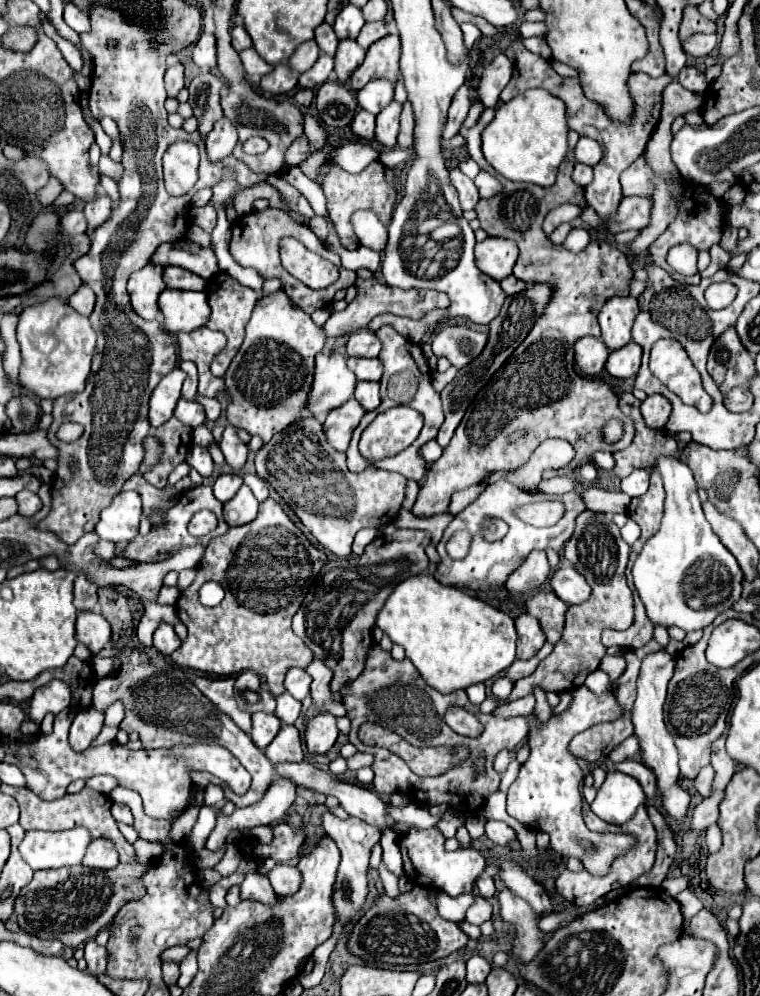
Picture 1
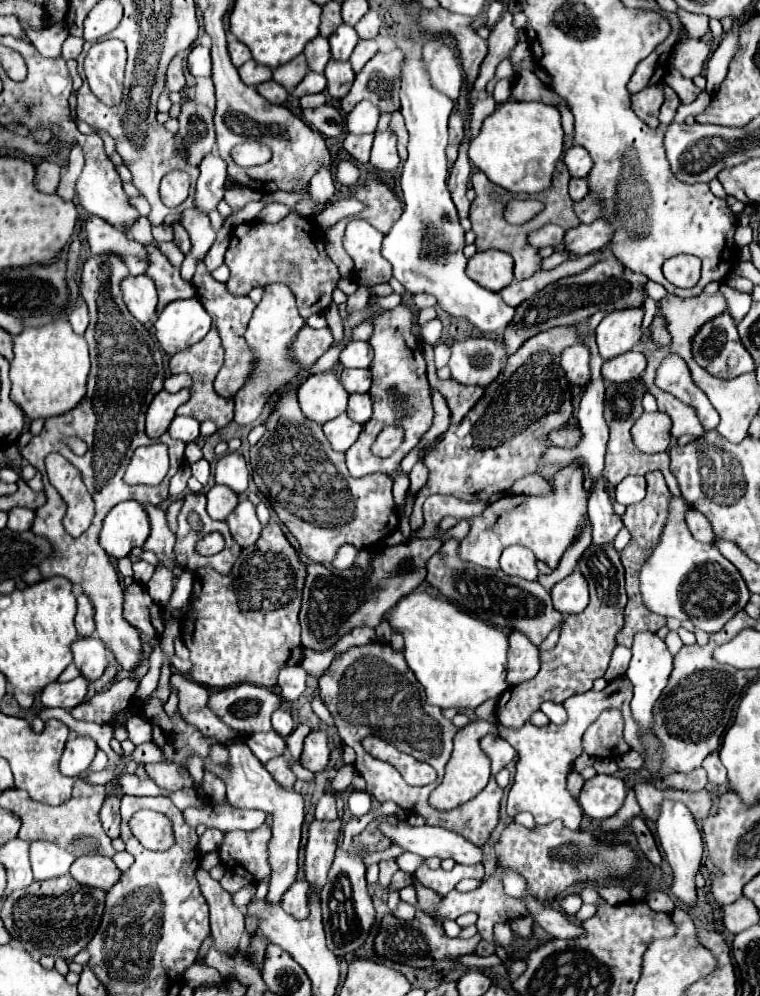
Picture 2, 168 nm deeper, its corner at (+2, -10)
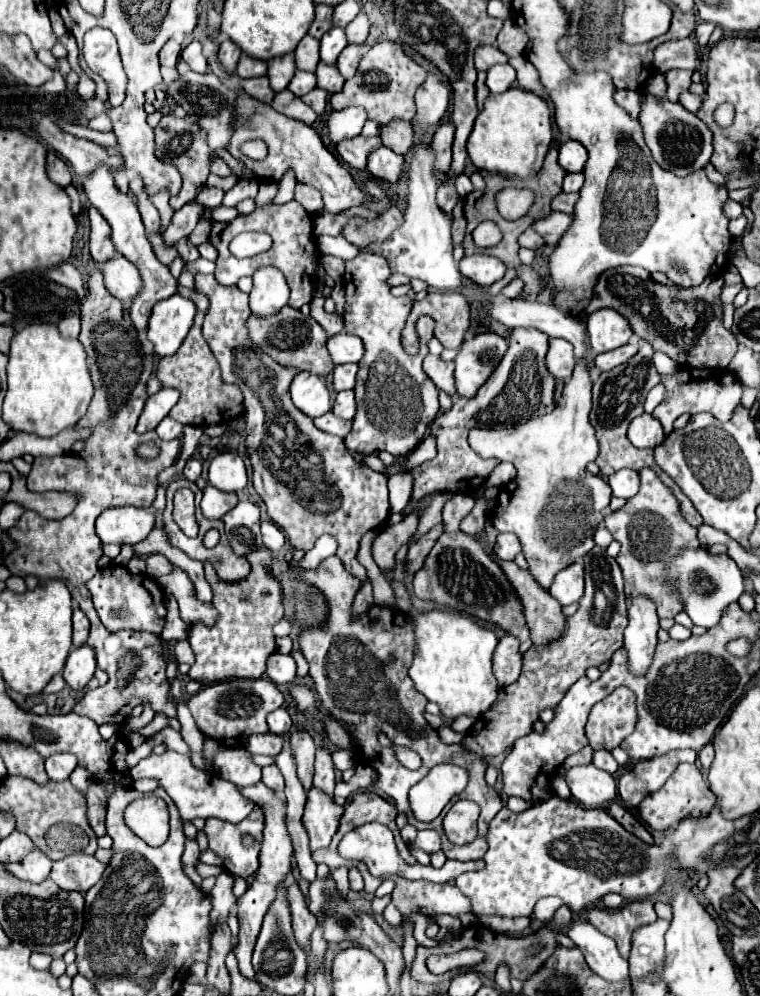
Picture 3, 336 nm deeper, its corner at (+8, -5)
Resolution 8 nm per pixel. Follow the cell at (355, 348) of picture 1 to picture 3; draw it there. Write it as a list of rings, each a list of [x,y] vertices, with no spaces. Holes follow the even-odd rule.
[[[340,332],[340,334],[328,338],[328,352],[330,352],[334,364],[358,362],[364,356],[364,344],[358,336]]]

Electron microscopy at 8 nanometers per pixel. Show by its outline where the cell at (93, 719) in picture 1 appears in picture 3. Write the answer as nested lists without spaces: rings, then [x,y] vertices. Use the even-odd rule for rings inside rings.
[[[52,754],[50,758],[46,758],[46,772],[52,782],[66,780],[76,766],[78,760],[74,754]]]

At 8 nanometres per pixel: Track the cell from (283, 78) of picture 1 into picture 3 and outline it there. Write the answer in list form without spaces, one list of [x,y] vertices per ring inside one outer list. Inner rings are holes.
[[[260,76],[260,78],[248,78],[248,80],[242,80],[242,90],[246,94],[250,94],[252,98],[260,100],[260,102],[266,102],[266,104],[272,104],[276,92],[270,88],[270,82],[266,76]]]

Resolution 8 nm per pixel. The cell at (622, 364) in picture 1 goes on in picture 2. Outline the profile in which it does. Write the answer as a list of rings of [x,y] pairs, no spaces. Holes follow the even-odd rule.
[[[628,351],[614,359],[608,359],[602,365],[602,377],[612,383],[624,383],[628,379],[636,379],[646,369],[646,357],[638,351]]]

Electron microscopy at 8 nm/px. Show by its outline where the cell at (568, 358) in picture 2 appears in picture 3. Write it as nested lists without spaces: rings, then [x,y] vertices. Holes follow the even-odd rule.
[[[550,338],[550,348],[546,354],[546,366],[558,380],[570,380],[576,360],[570,342],[560,338]]]

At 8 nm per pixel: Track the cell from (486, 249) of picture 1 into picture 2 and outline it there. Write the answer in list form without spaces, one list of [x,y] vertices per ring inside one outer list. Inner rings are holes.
[[[482,251],[468,259],[466,273],[490,291],[500,291],[514,281],[512,257],[502,251]]]

